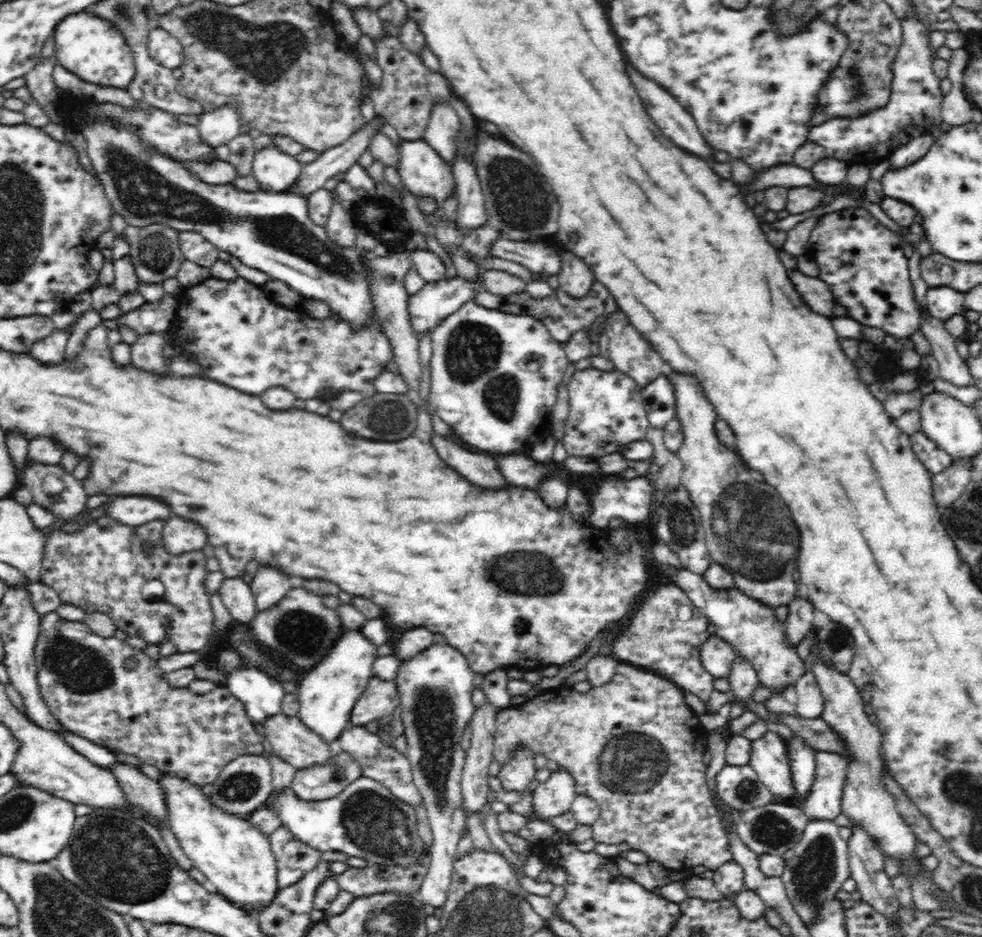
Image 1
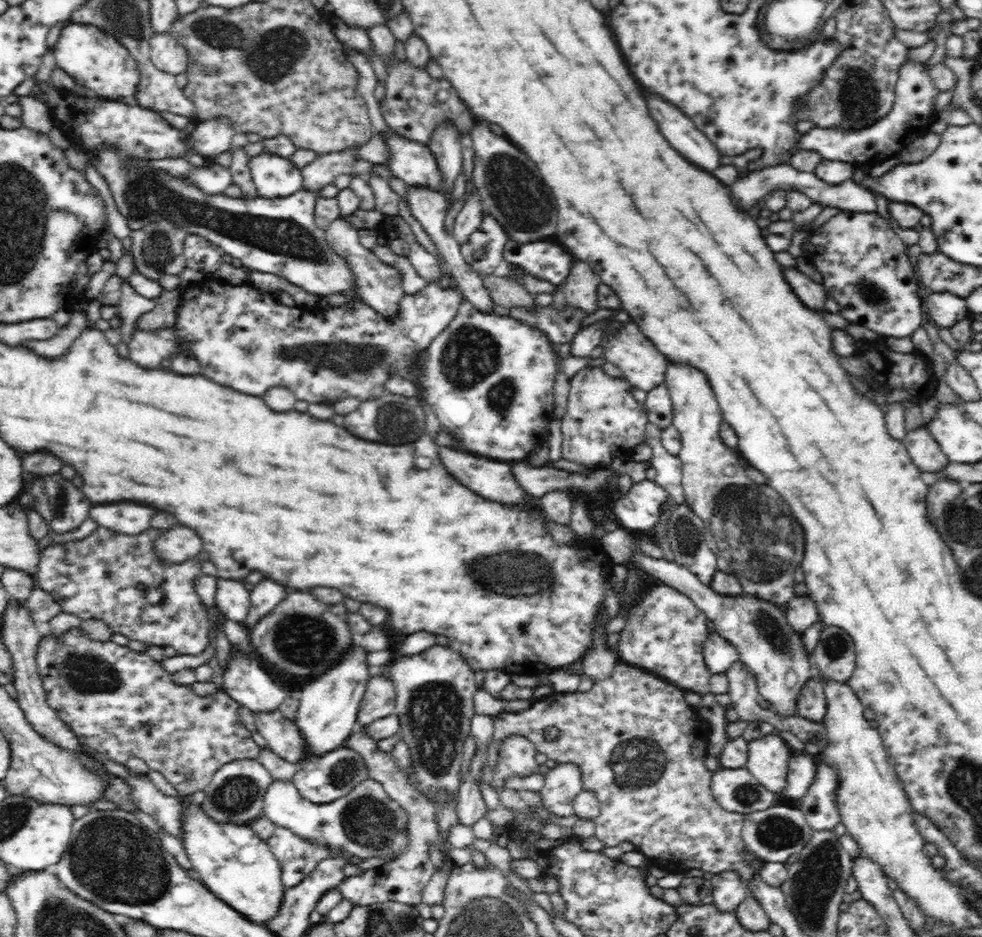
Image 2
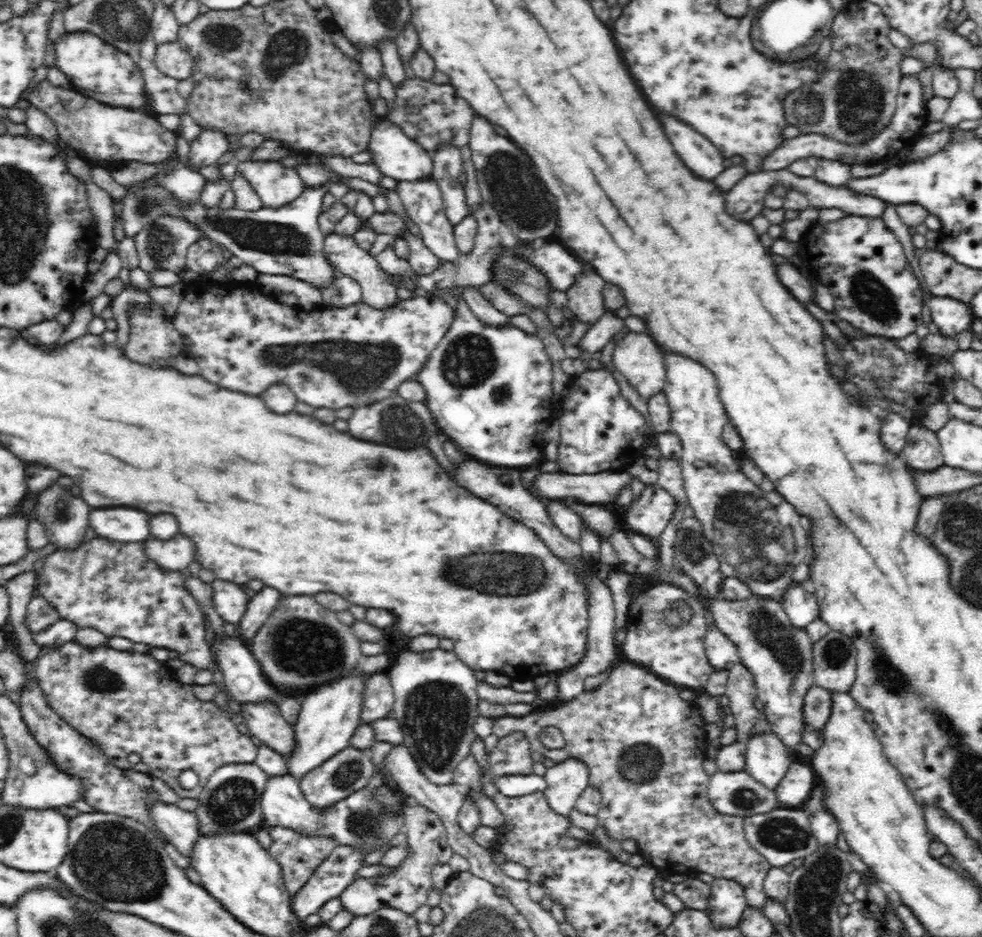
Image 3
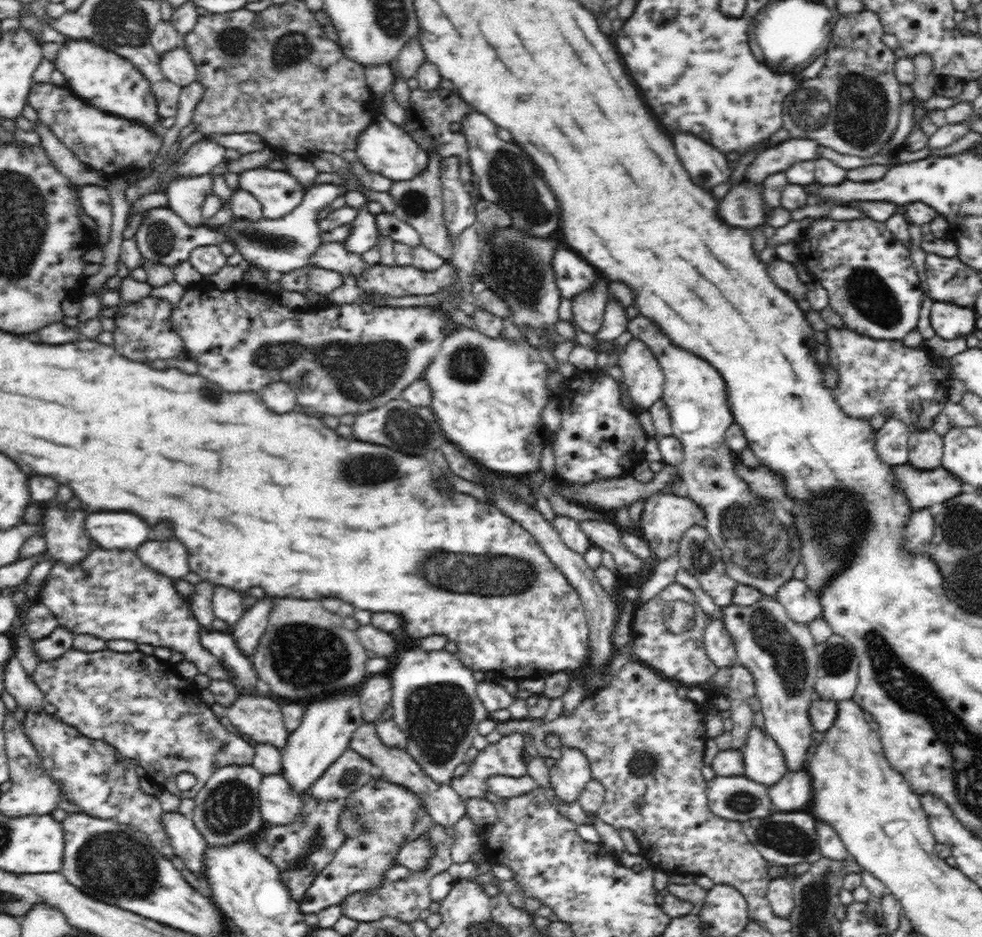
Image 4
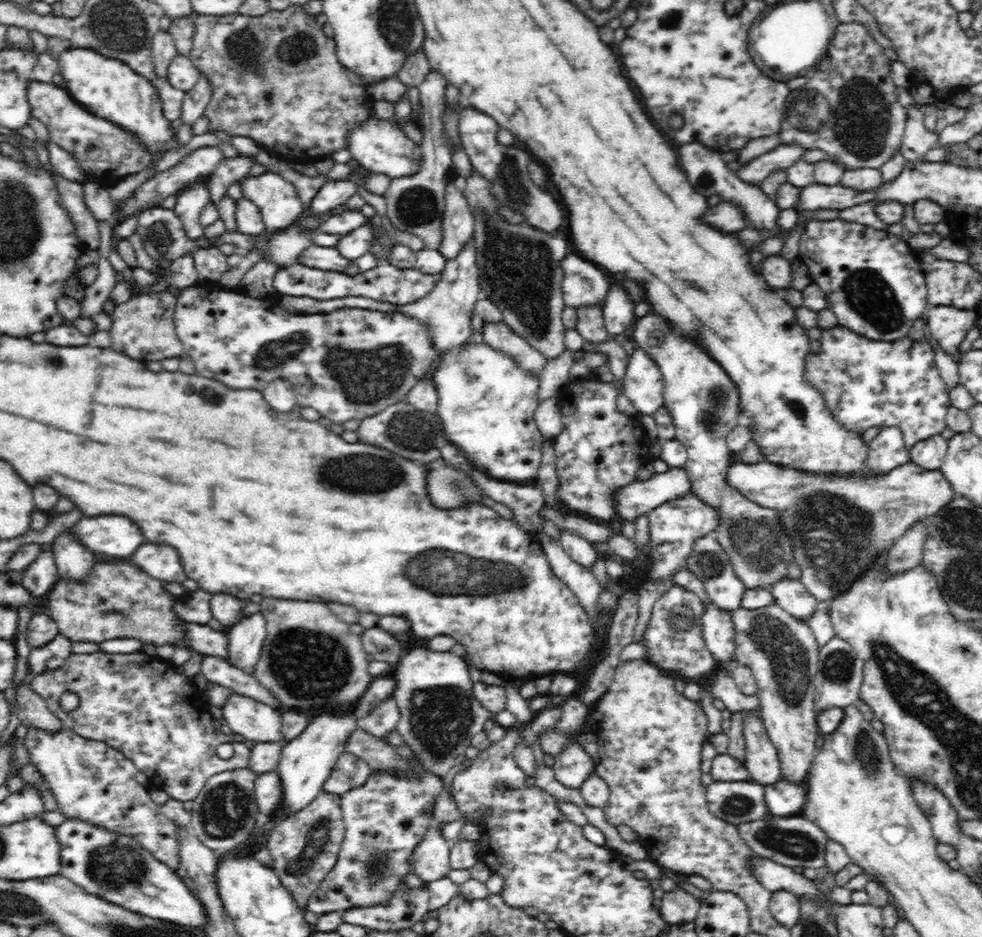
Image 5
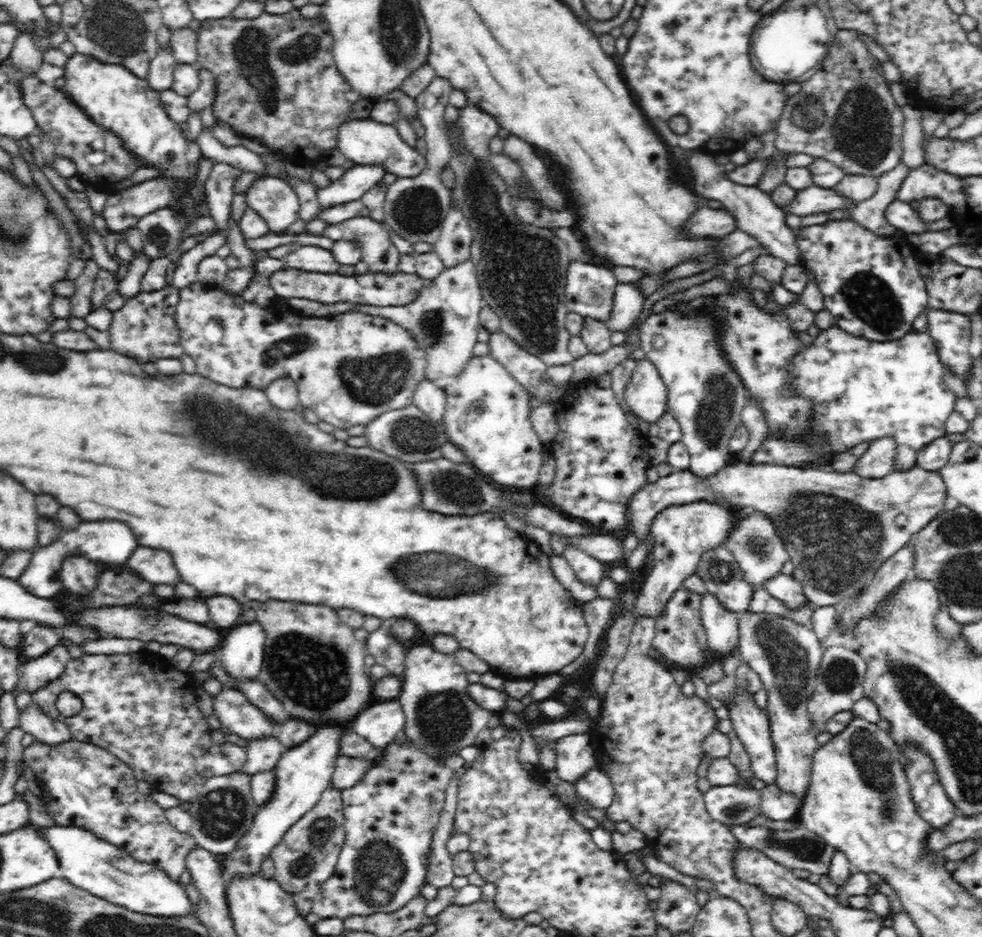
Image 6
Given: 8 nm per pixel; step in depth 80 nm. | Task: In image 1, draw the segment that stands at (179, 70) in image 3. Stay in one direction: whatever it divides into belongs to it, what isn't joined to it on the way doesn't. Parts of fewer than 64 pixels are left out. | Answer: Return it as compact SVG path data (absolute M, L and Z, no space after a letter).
M162 28L150 30L148 50L150 56L158 64L170 70L181 68L183 64L183 48L181 43Z

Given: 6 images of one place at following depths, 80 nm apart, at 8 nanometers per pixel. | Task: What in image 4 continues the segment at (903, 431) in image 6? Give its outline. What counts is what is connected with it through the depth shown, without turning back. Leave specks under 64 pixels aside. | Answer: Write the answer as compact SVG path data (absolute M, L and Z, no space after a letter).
M830 327L825 333L828 340L828 362L838 372L838 383L832 396L842 412L862 420L872 420L878 414L882 414L886 419L899 418L907 425L910 433L932 429L934 416L936 412L940 412L938 404L945 404L947 397L946 388L942 386L944 382L941 371L930 360L924 344L910 348L901 340L876 340L874 337L858 334L848 328Z

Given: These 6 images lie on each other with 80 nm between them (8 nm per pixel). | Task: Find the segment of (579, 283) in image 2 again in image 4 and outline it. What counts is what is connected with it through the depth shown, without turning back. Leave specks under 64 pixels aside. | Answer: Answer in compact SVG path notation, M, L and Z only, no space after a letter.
M599 277L590 290L582 290L572 296L571 307L573 321L586 334L598 334L602 328L605 306L608 300L608 284L606 277Z

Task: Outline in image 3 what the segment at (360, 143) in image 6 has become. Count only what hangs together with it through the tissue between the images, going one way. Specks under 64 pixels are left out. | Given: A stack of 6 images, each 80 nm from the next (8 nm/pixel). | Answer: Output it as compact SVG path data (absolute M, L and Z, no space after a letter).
M385 117L379 118L373 126L372 140L367 149L371 154L371 163L382 172L383 176L408 183L432 179L432 154Z

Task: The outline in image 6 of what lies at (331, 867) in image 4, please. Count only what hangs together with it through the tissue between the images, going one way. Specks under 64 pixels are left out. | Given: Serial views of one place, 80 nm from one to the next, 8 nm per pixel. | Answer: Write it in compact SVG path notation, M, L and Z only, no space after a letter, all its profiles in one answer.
M408 740L402 744L396 742L388 743L383 748L383 757L380 759L380 762L376 763L372 761L369 769L365 772L365 775L358 784L341 791L345 840L339 852L334 874L329 876L328 880L322 884L322 888L319 888L318 896L313 897L312 912L319 915L321 919L338 917L344 920L350 916L373 916L374 914L378 914L378 912L388 914L388 912L394 912L394 910L404 908L412 898L416 898L420 894L420 886L427 883L426 870L428 870L428 867L426 867L426 864L428 864L428 854L430 854L430 844L432 844L432 832L438 826L437 819L439 818L439 814L442 814L442 810L444 810L444 794L446 788L448 788L453 774L463 765L467 764L460 755L452 755L444 760L444 762L439 762L436 758L430 758L422 749L418 748L418 745Z

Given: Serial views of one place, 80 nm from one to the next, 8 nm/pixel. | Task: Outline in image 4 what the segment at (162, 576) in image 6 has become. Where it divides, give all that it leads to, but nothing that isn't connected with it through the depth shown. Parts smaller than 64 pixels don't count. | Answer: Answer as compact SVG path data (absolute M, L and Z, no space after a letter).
M178 540L146 541L136 549L136 553L144 564L166 577L184 579L190 571L188 552Z

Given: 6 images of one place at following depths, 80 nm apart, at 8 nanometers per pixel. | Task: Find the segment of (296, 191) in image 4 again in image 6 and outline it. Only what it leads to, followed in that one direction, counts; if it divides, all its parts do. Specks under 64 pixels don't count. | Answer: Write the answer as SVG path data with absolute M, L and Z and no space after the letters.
M257 178L244 194L248 206L268 223L272 232L286 231L299 218L298 195L283 178Z

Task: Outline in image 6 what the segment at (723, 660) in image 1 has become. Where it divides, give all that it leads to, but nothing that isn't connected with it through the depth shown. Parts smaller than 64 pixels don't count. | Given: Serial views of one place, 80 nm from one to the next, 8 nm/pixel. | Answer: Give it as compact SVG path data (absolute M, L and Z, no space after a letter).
M710 593L701 595L701 623L712 654L725 658L736 650L739 641L737 613L729 611Z

